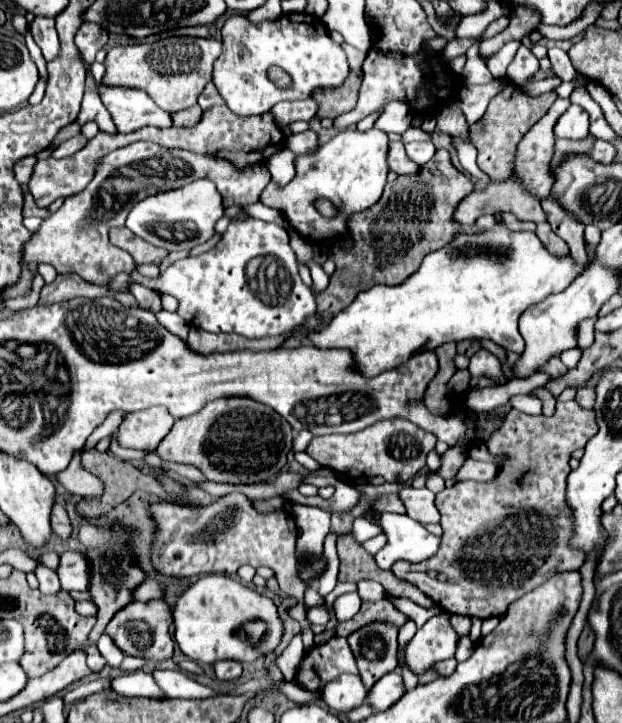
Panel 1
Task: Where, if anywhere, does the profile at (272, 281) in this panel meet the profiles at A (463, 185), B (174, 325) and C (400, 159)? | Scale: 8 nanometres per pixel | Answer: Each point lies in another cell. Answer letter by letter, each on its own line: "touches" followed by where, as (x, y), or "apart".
A: touches (315, 303)
B: touches (183, 319)
C: apart

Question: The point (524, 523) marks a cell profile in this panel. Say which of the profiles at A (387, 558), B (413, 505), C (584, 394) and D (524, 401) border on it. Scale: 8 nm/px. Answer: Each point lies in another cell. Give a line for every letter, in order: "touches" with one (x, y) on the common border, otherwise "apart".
A: touches (415, 562)
B: touches (437, 509)
C: touches (582, 406)
D: touches (526, 412)

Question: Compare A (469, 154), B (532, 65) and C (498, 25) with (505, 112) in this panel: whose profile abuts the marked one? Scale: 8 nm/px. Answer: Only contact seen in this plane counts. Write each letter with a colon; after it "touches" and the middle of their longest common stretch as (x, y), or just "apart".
A: touches (476, 161)
B: touches (512, 81)
C: apart

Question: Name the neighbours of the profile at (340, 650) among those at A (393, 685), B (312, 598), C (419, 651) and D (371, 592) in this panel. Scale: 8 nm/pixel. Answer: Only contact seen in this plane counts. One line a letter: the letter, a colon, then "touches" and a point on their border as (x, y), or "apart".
A: apart
B: apart
C: apart
D: apart

